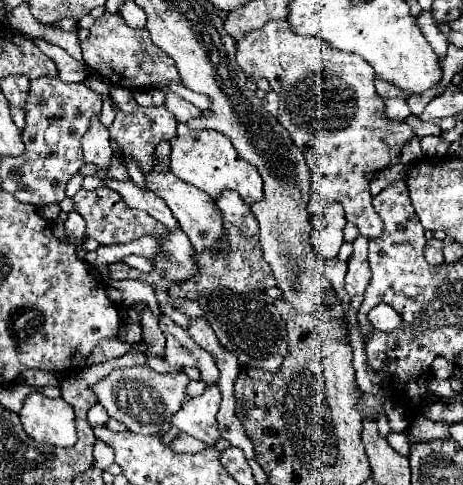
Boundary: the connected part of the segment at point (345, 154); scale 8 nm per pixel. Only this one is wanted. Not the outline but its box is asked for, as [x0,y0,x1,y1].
[237,19,413,239]

